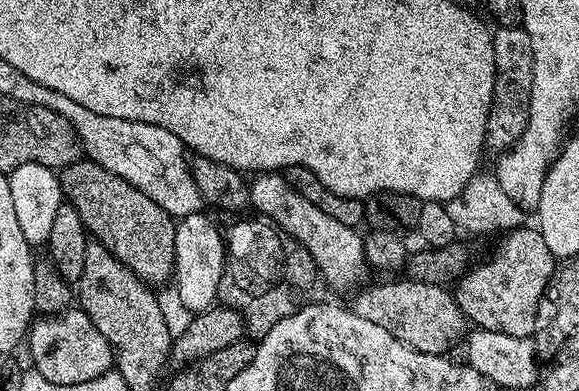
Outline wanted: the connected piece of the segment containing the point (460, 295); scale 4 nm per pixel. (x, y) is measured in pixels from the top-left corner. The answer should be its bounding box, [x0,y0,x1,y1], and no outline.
[455,227,555,337]

